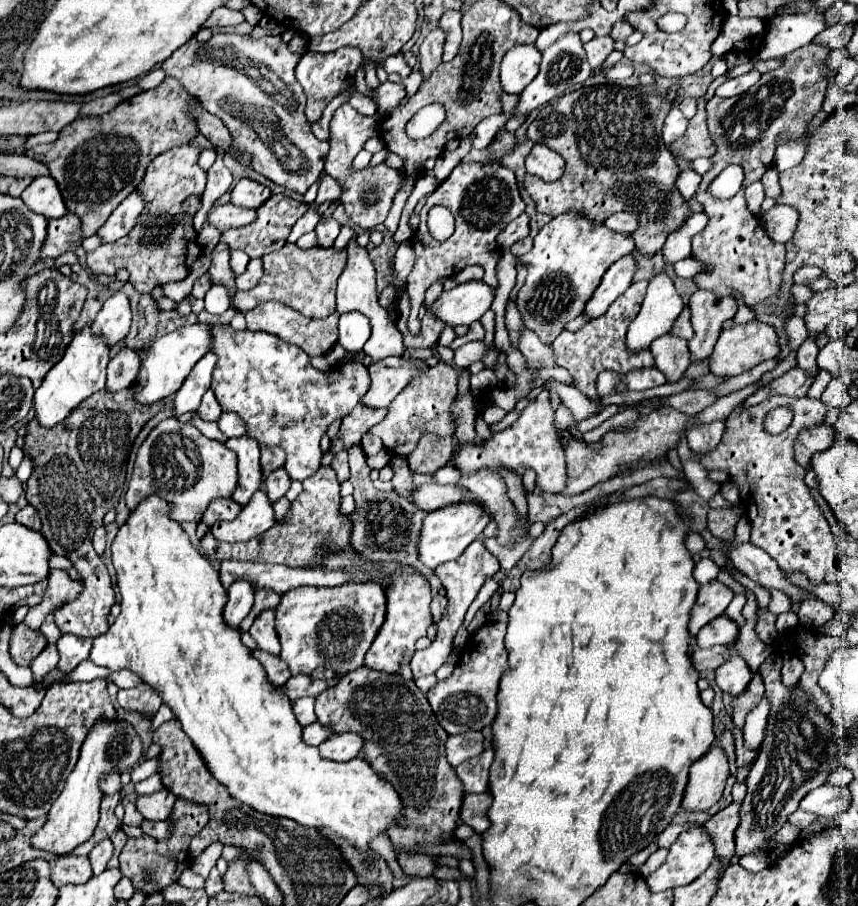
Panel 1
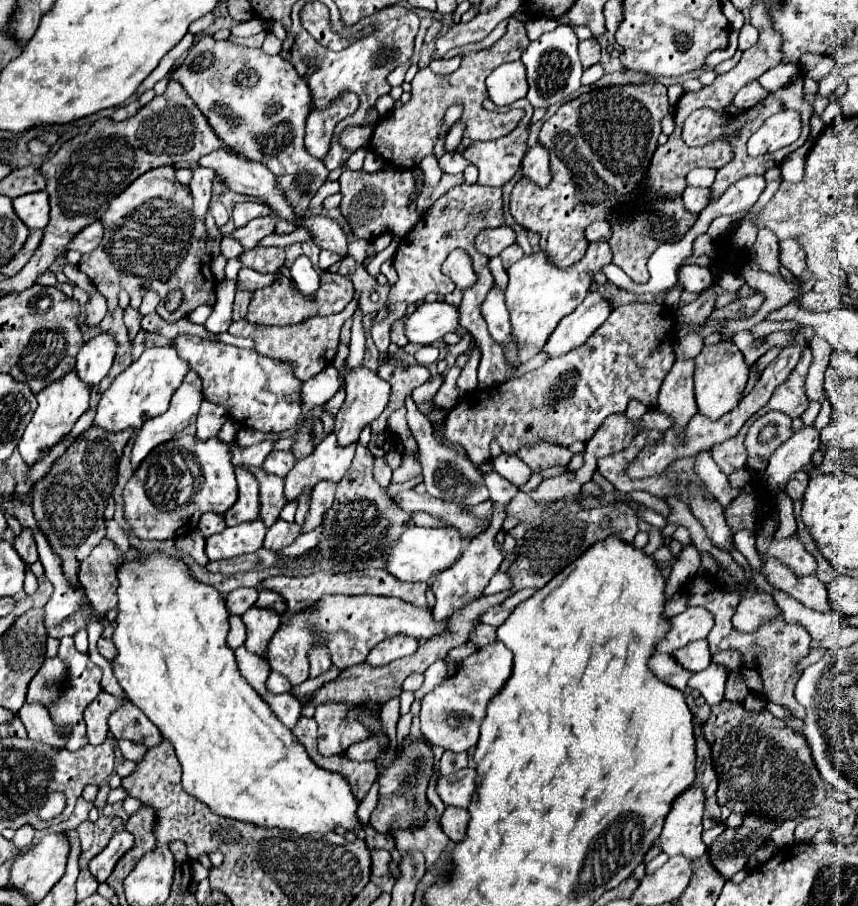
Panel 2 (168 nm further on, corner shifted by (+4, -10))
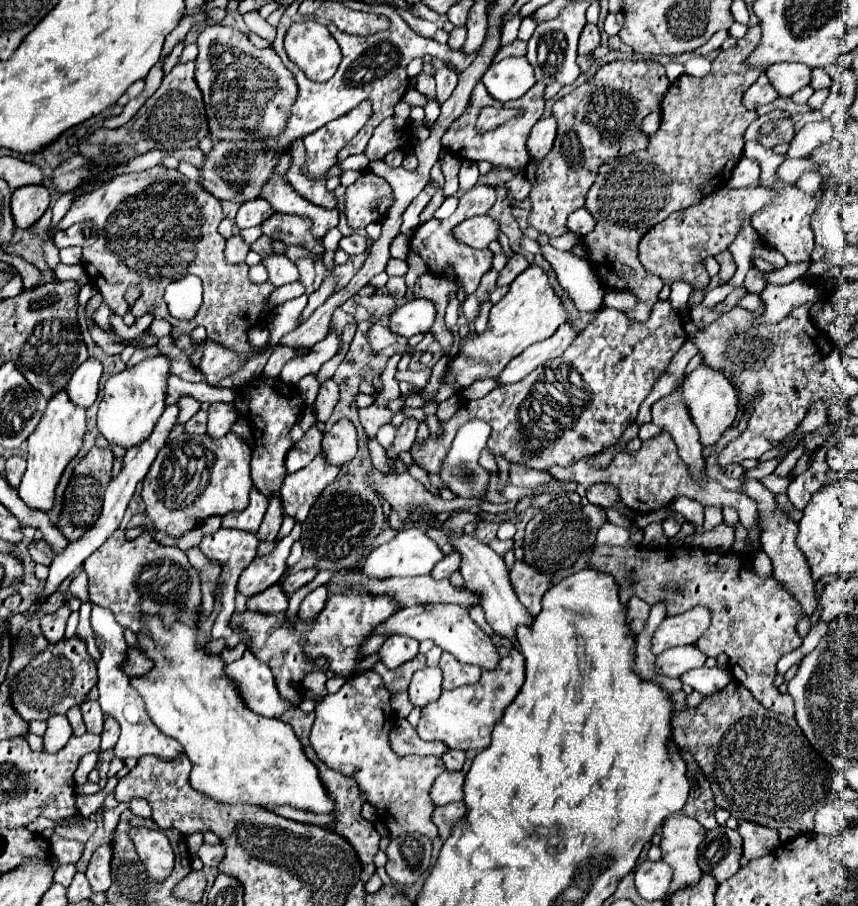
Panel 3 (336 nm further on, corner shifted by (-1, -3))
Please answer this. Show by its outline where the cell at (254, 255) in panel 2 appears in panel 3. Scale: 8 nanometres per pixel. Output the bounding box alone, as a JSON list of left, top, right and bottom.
[252,234,272,258]

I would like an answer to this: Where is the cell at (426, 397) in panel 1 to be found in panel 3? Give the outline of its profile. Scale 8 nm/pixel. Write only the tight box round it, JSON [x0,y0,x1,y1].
[376,354,400,406]

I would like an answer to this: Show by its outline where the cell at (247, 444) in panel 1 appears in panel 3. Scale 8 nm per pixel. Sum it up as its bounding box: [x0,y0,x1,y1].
[222,490,268,532]

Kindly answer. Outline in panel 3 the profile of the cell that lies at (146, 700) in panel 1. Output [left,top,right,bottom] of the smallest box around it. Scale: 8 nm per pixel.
[80,702,102,734]

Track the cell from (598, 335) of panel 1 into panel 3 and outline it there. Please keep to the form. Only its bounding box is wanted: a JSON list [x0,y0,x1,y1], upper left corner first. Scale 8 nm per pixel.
[412,302,686,474]

